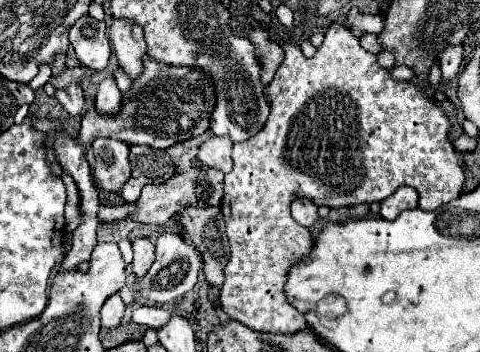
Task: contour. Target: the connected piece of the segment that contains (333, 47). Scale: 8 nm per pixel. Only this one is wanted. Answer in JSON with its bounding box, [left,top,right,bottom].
[220,24,464,334]

